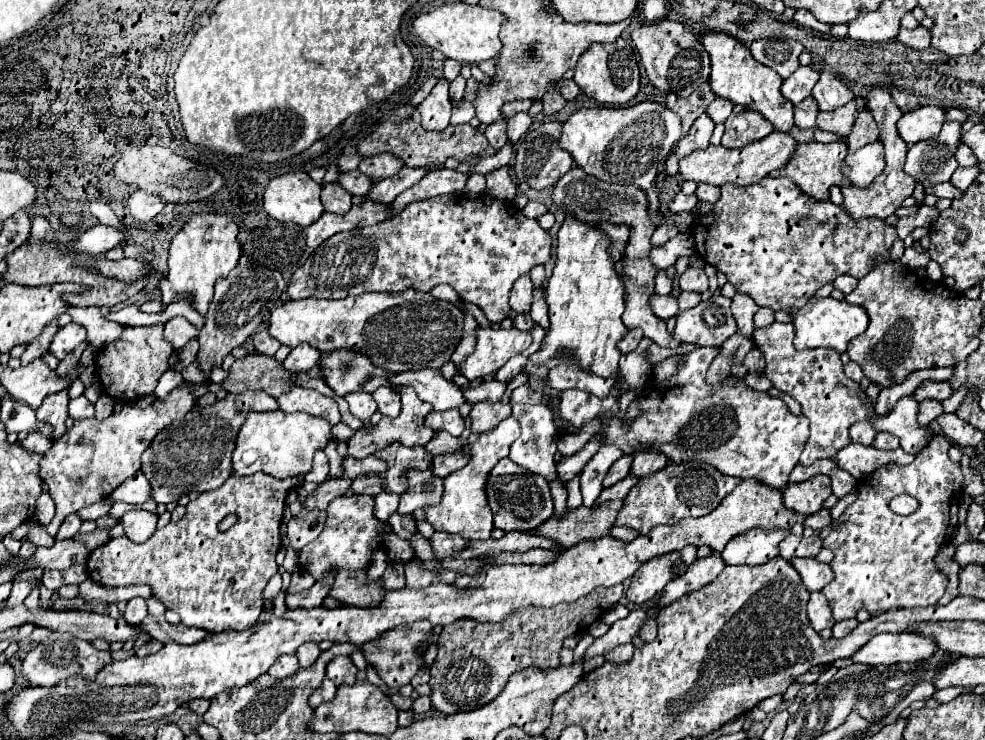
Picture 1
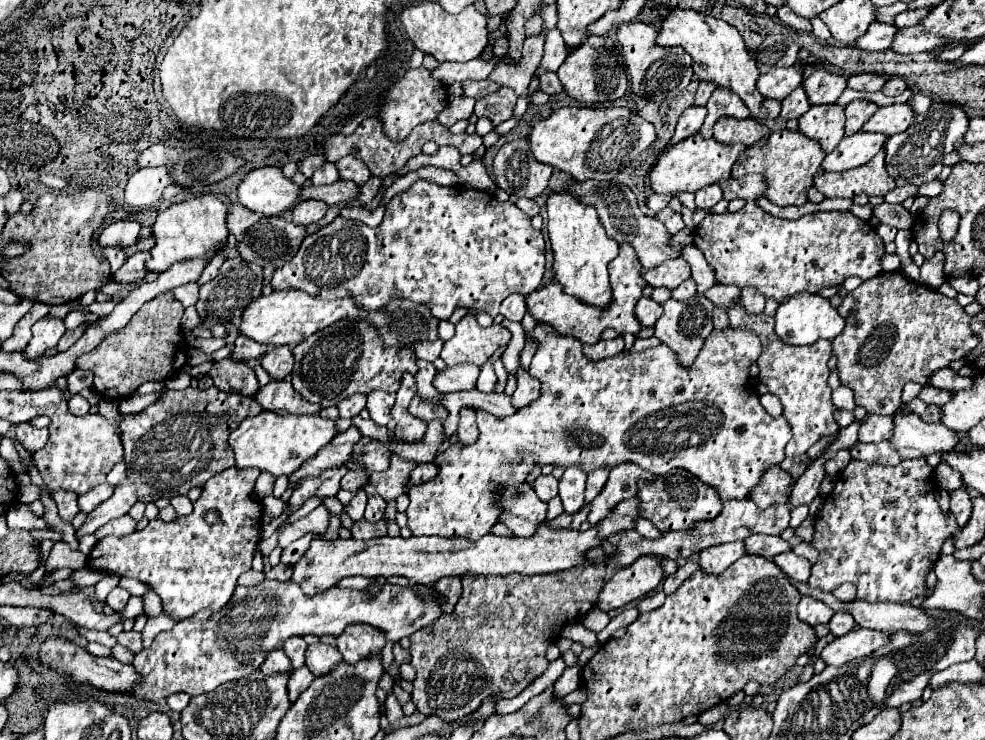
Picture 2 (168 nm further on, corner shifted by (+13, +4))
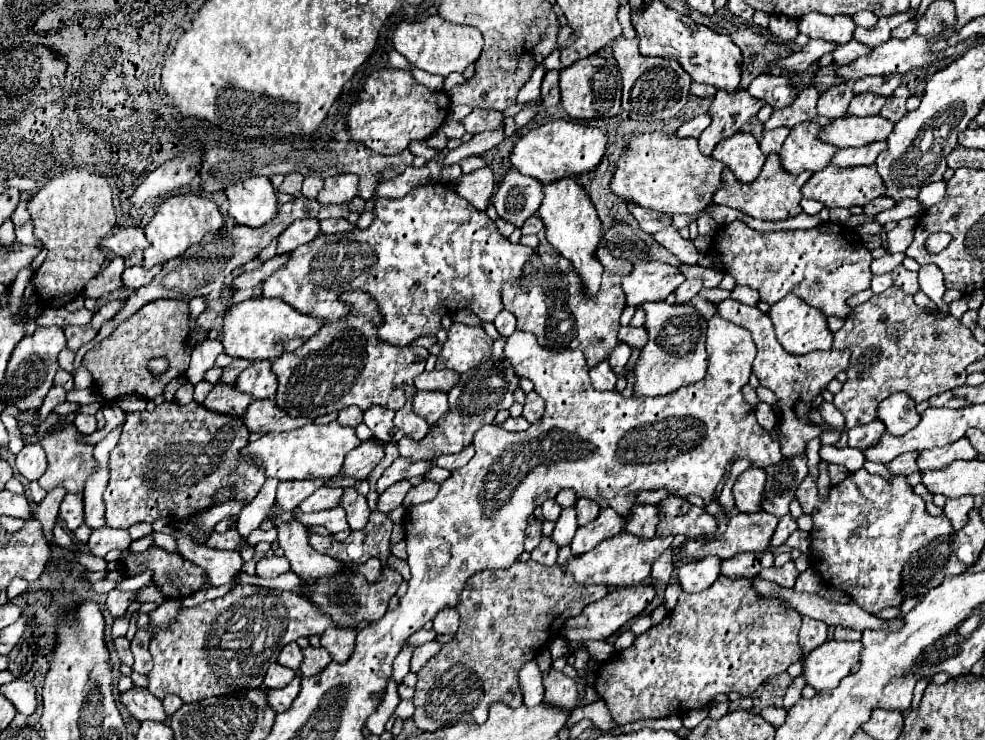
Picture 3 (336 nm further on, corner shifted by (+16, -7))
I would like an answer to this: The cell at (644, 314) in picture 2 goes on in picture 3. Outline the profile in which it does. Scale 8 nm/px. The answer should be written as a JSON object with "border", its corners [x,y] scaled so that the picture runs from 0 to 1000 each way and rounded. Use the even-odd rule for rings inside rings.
{"border":[[[634,439],[627,450],[627,458],[631,464],[638,464],[640,469],[654,469],[654,464],[658,461],[658,450],[654,447],[654,442],[642,442],[642,439]]]}

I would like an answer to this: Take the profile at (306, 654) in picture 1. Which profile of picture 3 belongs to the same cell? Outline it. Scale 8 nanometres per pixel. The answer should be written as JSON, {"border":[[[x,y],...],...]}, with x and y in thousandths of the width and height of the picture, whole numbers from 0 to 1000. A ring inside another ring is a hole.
{"border":[[[292,869],[286,877],[286,882],[282,888],[282,896],[288,899],[288,901],[294,901],[298,907],[303,907],[305,904],[305,896],[307,896],[307,877],[303,874],[303,869]]]}

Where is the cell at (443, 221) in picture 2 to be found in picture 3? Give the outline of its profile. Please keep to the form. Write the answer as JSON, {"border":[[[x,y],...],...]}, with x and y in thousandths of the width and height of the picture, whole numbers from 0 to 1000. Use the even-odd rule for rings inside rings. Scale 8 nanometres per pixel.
{"border":[[[453,247],[422,253],[406,269],[384,269],[380,285],[382,296],[370,312],[353,312],[341,318],[325,315],[315,328],[296,339],[292,358],[282,364],[266,382],[266,399],[286,404],[301,415],[305,423],[341,434],[357,423],[345,399],[349,393],[361,391],[372,393],[382,407],[388,428],[388,436],[382,439],[386,461],[410,469],[412,464],[416,466],[422,455],[443,453],[445,445],[449,445],[449,428],[471,415],[479,418],[489,434],[502,434],[502,428],[512,418],[510,382],[530,377],[530,364],[542,345],[540,334],[520,328],[518,323],[510,320],[493,285],[483,282],[479,274],[463,264],[463,258]]]}

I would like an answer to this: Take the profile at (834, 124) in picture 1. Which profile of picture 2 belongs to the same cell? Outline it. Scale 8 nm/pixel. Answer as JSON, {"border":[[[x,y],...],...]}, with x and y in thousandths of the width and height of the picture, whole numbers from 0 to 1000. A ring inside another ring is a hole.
{"border":[[[850,141],[823,143],[811,159],[811,178],[834,195],[836,205],[844,205],[858,184],[858,151]]]}

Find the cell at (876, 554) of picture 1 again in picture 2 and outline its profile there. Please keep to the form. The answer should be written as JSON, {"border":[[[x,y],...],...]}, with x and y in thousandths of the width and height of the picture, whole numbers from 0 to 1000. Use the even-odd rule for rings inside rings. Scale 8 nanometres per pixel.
{"border":[[[939,619],[917,622],[913,630],[864,622],[848,646],[846,665],[838,673],[836,686],[827,697],[823,738],[829,741],[831,754],[825,762],[821,792],[844,800],[850,792],[864,786],[870,792],[870,808],[884,814],[923,814],[929,805],[939,805],[939,781],[945,762],[953,754],[957,732],[974,716],[970,697],[965,692],[955,692],[949,676],[949,657],[947,632]]]}

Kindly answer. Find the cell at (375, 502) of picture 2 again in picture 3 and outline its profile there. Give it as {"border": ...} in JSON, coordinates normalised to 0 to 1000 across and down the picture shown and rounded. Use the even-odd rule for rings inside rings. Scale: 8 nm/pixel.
{"border":[[[353,658],[349,664],[347,680],[345,680],[353,696],[353,707],[355,715],[370,715],[374,707],[374,696],[376,696],[376,685],[372,680],[372,672],[368,672],[365,666],[361,666],[357,658]]]}

